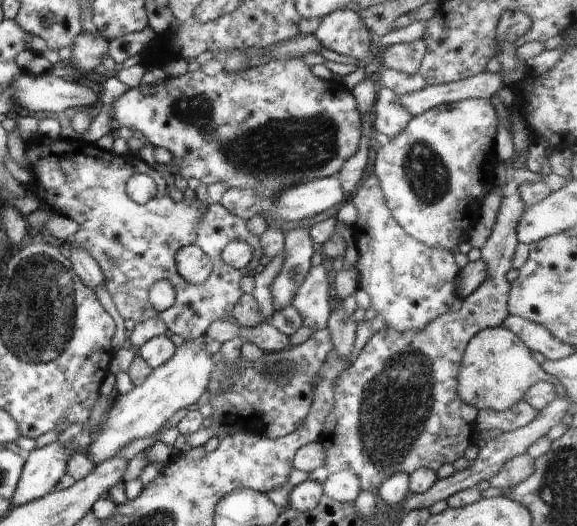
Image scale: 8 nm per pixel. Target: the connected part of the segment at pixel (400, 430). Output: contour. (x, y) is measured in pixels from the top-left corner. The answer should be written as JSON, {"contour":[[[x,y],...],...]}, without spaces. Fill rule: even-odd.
{"contour":[[[516,192],[503,196],[498,214],[487,241],[483,244],[481,257],[487,268],[485,281],[464,299],[458,311],[445,312],[436,317],[427,328],[418,332],[398,333],[396,329],[384,328],[374,333],[357,359],[339,374],[334,383],[334,406],[324,421],[324,434],[319,437],[323,443],[326,458],[324,466],[329,473],[351,470],[360,481],[361,491],[378,493],[381,484],[392,475],[413,473],[416,469],[437,471],[442,465],[452,464],[463,457],[465,448],[474,441],[478,409],[461,401],[456,392],[457,372],[462,357],[472,337],[478,331],[502,325],[508,316],[508,295],[510,283],[505,274],[511,269],[511,260],[518,237],[517,226],[523,212],[527,209],[521,196]]]}

